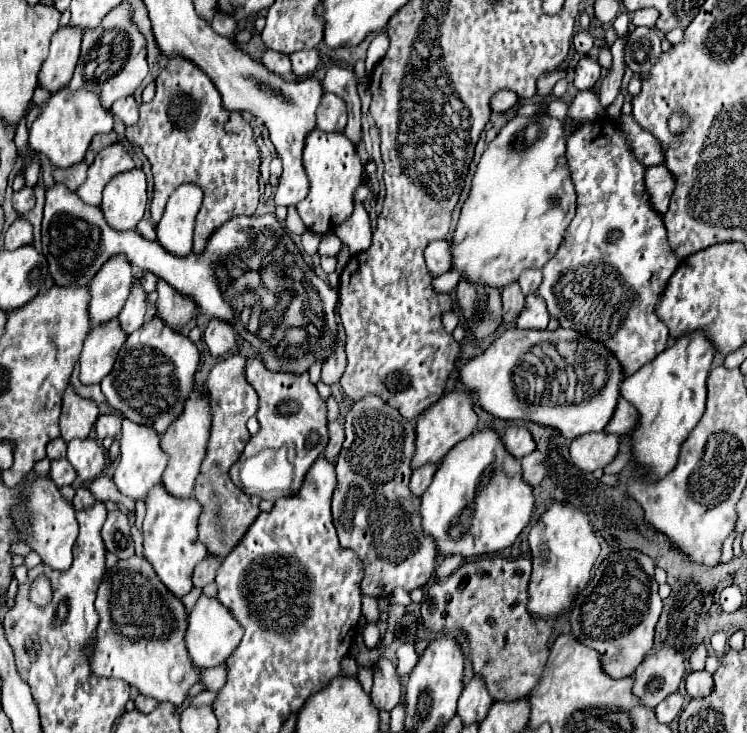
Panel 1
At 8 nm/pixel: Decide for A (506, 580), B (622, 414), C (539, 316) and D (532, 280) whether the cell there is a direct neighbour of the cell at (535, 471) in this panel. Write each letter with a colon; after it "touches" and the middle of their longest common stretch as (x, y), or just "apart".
A: apart
B: apart
C: apart
D: apart

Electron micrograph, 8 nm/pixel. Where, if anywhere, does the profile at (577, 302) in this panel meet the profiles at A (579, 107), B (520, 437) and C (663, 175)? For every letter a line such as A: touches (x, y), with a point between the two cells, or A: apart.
A: touches (582, 123)
B: apart
C: touches (649, 194)

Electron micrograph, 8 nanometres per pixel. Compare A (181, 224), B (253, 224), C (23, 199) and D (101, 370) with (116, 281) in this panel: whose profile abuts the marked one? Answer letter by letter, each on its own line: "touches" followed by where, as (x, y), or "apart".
A: apart
B: touches (109, 259)
C: apart
D: touches (103, 323)

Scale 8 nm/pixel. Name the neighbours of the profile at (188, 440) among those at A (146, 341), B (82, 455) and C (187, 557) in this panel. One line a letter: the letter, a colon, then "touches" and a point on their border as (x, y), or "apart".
A: touches (181, 412)
B: apart
C: touches (172, 493)

